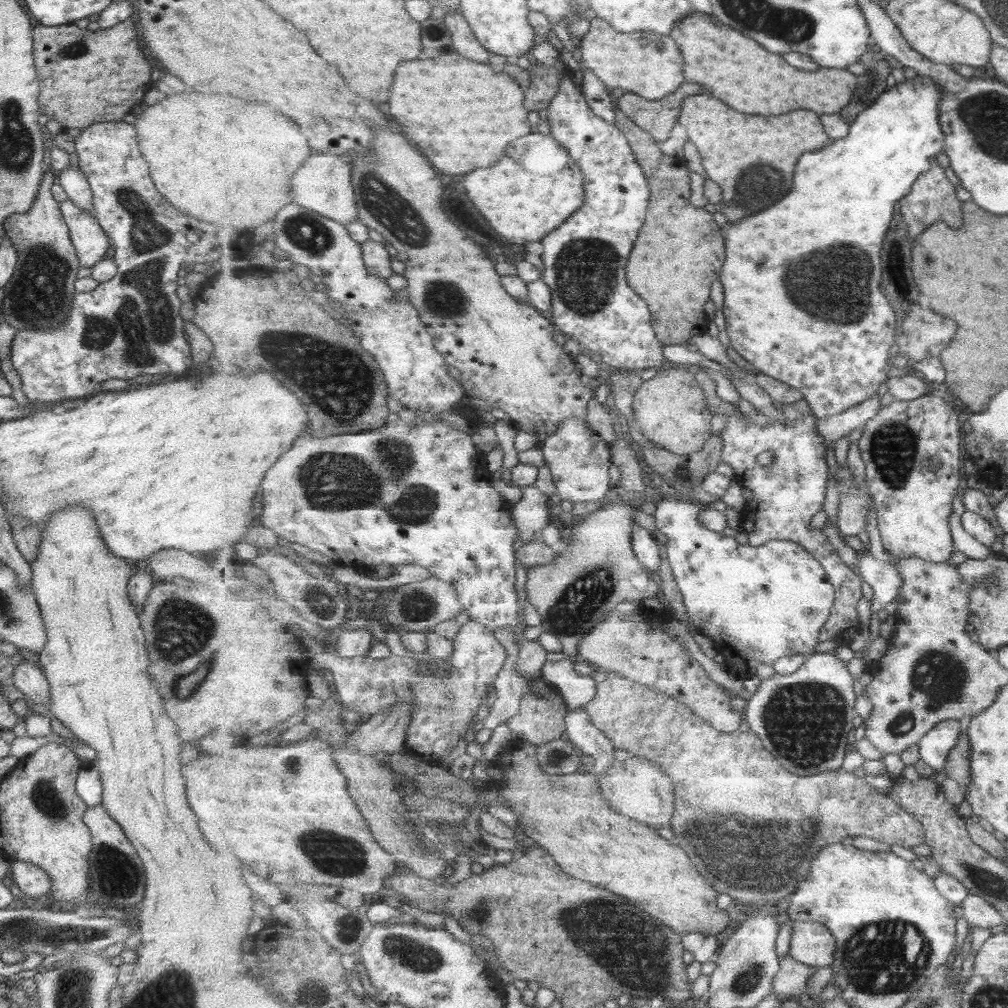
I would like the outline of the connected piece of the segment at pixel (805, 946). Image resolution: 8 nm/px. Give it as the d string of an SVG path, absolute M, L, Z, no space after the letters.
M794 921L788 954L809 967L835 964L837 937L826 925L810 921Z

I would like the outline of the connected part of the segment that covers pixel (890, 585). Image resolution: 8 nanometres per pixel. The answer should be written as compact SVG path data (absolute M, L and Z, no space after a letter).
M857 552L857 568L863 581L869 584L873 591L869 602L871 612L886 609L888 604L895 602L901 595L904 580L894 564L877 560L869 552Z

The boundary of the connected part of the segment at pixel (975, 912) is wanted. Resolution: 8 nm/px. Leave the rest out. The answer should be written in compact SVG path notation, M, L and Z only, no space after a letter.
M970 894L961 905L963 918L969 926L986 928L992 931L1006 925L1006 920L999 910L985 898Z

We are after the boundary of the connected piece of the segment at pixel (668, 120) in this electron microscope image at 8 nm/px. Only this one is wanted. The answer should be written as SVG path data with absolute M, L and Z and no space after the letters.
M685 82L679 87L679 90L672 92L666 98L661 100L647 100L634 92L627 91L616 99L617 106L628 116L634 120L641 128L644 128L657 142L667 140L673 132L673 126L677 124L679 115L682 111L684 100L687 97L696 94L705 94L709 90L705 90L701 84L693 84Z

